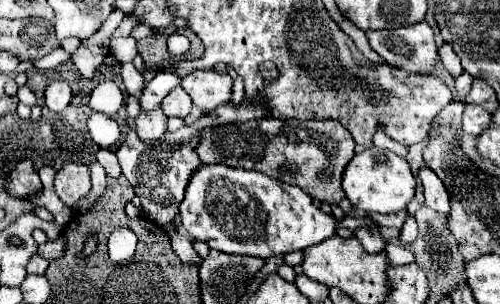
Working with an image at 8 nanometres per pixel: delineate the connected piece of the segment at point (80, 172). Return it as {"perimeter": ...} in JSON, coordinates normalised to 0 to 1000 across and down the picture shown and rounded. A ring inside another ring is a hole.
{"perimeter":[[[132,539],[112,566],[108,625],[132,678],[148,678],[152,658],[180,632],[180,553],[156,539]]]}

